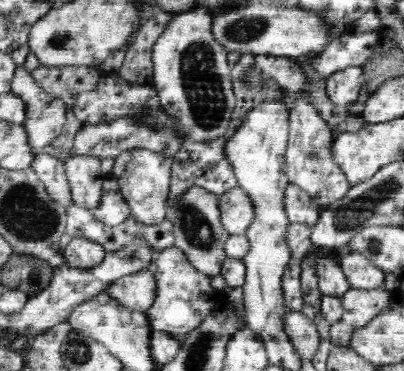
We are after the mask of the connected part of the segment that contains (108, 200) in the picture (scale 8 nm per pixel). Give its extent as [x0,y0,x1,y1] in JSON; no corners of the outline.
[93,176,133,227]

